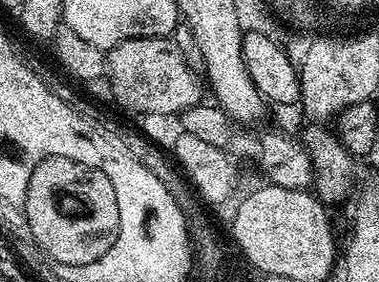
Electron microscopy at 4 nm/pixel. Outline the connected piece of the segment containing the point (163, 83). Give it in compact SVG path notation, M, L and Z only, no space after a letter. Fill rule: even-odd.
M167 37L126 39L106 52L105 79L111 82L111 95L123 107L140 116L161 113L178 116L204 102L205 87L194 75L192 64L183 58L177 45Z

